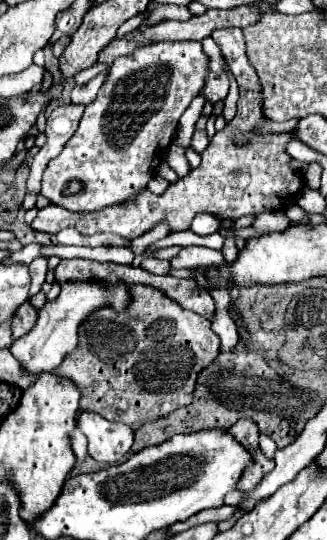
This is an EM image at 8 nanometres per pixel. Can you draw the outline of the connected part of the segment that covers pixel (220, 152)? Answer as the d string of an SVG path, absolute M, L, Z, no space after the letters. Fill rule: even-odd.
M220 29L212 33L212 39L220 45L228 61L228 69L232 71L238 83L240 99L236 117L232 119L232 123L228 123L222 131L214 135L212 143L202 153L200 167L192 169L190 175L172 183L164 195L154 195L148 189L144 189L136 201L116 205L112 209L102 209L96 213L72 213L58 205L48 205L38 211L36 219L32 221L32 229L56 235L60 229L74 227L82 235L110 231L126 239L136 239L160 221L166 221L172 231L184 231L190 229L190 223L198 213L210 213L220 219L238 219L242 215L260 215L264 211L278 211L296 201L296 195L304 187L304 179L288 165L292 157L286 153L286 145L290 139L294 139L294 133L264 135L264 137L252 133L252 127L256 127L266 119L262 115L262 89L254 69L248 63L242 29ZM240 137L246 137L252 143L246 147L234 145L234 139Z

